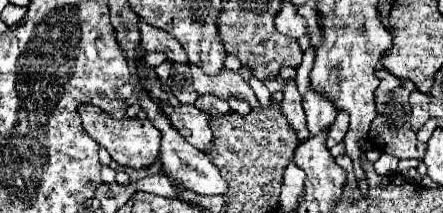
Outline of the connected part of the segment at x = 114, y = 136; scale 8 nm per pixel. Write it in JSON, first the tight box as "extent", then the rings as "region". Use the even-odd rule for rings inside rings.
{"extent":[78,103,161,167],"region":[[[81,103],[78,107],[78,113],[83,121],[85,131],[99,143],[103,145],[109,155],[113,157],[113,161],[117,161],[119,165],[127,165],[127,167],[147,167],[157,159],[159,153],[159,141],[161,141],[161,131],[145,117],[123,117],[123,119],[115,119],[111,115],[107,115],[105,111],[101,111],[95,105],[89,103]]]}

